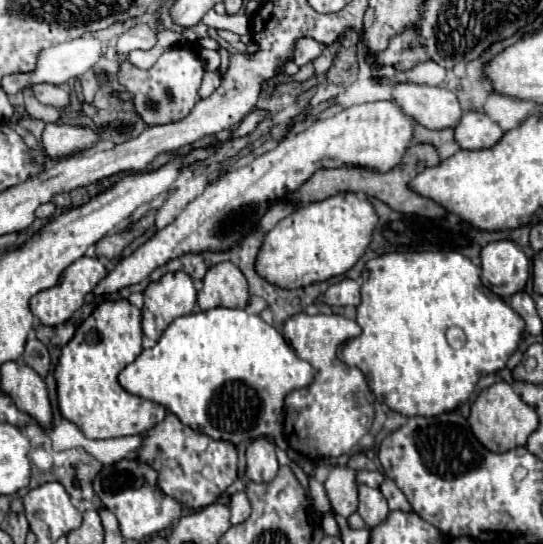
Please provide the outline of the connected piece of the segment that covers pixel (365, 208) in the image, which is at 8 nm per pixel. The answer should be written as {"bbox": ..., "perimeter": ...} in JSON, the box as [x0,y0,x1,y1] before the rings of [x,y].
{"bbox":[256,192,378,290],"perimeter":[[[340,192],[322,202],[302,204],[264,236],[256,256],[256,272],[266,282],[286,290],[340,276],[364,254],[376,224],[378,216],[370,202],[354,192]]]}

